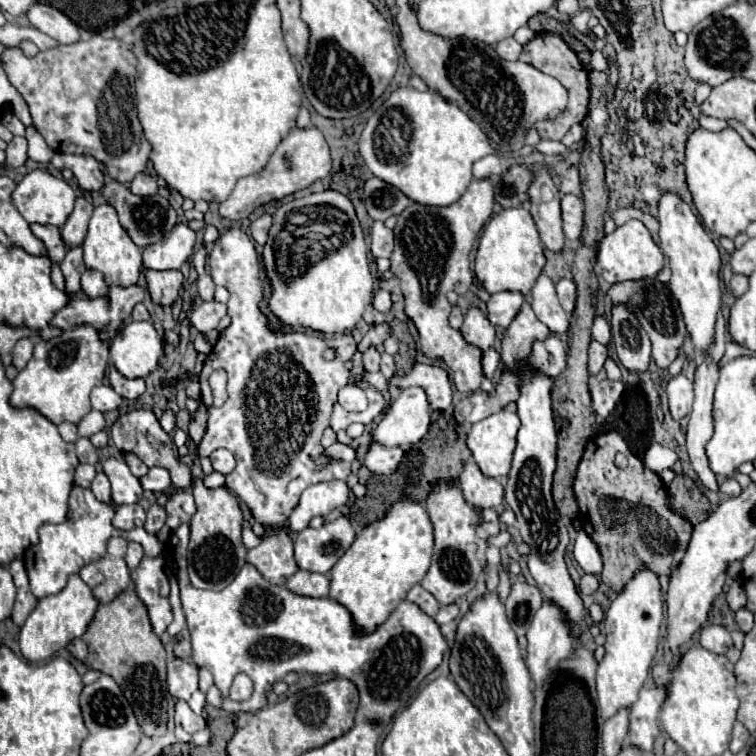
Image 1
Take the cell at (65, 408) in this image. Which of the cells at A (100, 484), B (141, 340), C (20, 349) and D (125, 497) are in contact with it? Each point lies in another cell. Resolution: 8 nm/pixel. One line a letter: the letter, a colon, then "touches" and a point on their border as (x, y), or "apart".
A: apart
B: touches (109, 352)
C: touches (30, 357)
D: apart

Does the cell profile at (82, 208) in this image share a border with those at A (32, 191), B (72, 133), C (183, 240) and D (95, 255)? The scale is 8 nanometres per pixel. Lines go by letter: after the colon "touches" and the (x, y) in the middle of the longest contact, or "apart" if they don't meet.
A: touches (69, 214)
B: apart
C: apart
D: touches (87, 224)

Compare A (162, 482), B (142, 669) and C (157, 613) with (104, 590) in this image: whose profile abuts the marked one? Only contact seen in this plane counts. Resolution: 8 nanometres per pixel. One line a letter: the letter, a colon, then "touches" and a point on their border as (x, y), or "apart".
A: apart
B: touches (116, 597)
C: touches (130, 578)

